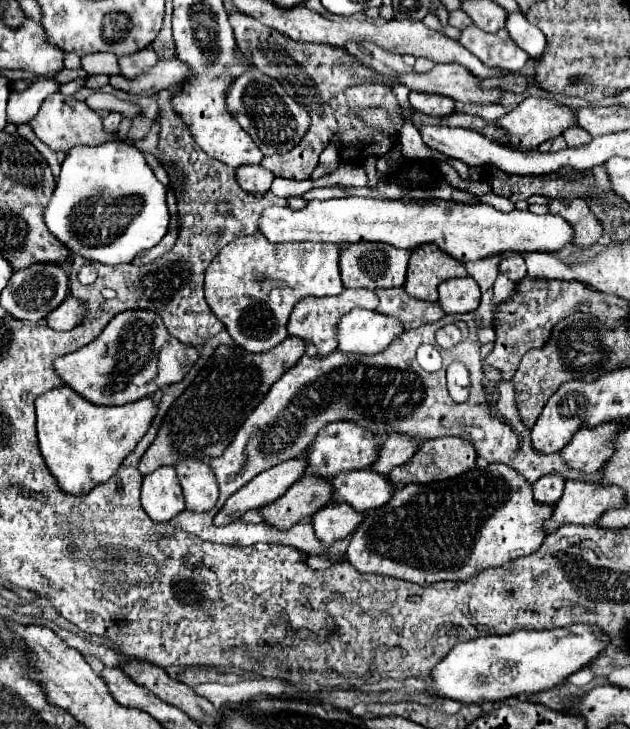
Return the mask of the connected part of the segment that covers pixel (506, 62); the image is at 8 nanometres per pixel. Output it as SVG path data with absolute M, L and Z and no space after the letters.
M476 25L462 31L460 43L474 53L488 67L502 67L504 71L522 71L528 57L518 49L506 29L498 33L486 33Z

